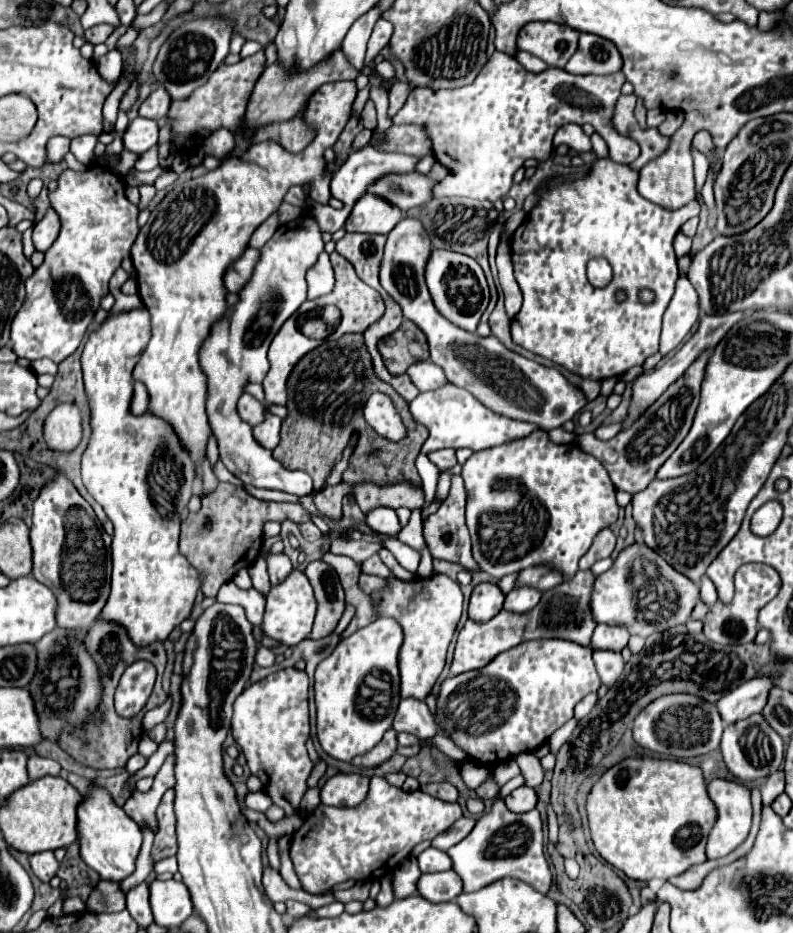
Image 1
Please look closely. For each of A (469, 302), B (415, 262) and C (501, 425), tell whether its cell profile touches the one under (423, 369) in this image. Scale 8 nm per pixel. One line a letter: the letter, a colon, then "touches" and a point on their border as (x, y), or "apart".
A: apart
B: touches (440, 367)
C: touches (434, 389)

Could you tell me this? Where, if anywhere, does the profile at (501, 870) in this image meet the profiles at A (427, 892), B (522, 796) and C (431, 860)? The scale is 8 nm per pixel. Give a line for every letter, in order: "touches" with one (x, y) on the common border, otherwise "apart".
A: touches (459, 877)
B: touches (513, 811)
C: touches (450, 858)

